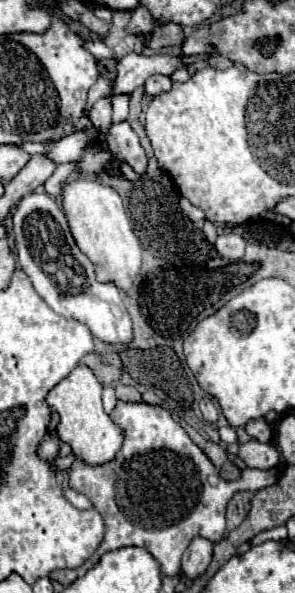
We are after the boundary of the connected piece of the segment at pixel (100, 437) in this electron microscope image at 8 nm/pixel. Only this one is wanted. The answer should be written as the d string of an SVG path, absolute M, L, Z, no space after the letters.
M77 365L47 395L49 407L53 407L61 415L61 423L57 427L59 439L69 443L73 453L89 465L107 463L109 459L113 459L113 455L119 451L119 447L123 443L121 429L103 411L101 393L103 393L103 385L97 381L93 371L87 365Z

